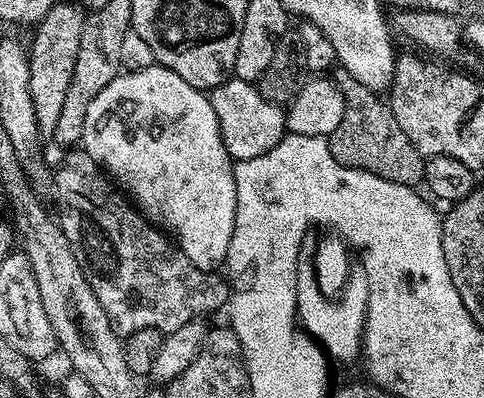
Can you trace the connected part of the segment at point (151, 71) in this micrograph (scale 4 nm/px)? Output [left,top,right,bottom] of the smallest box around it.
[81,63,237,271]

